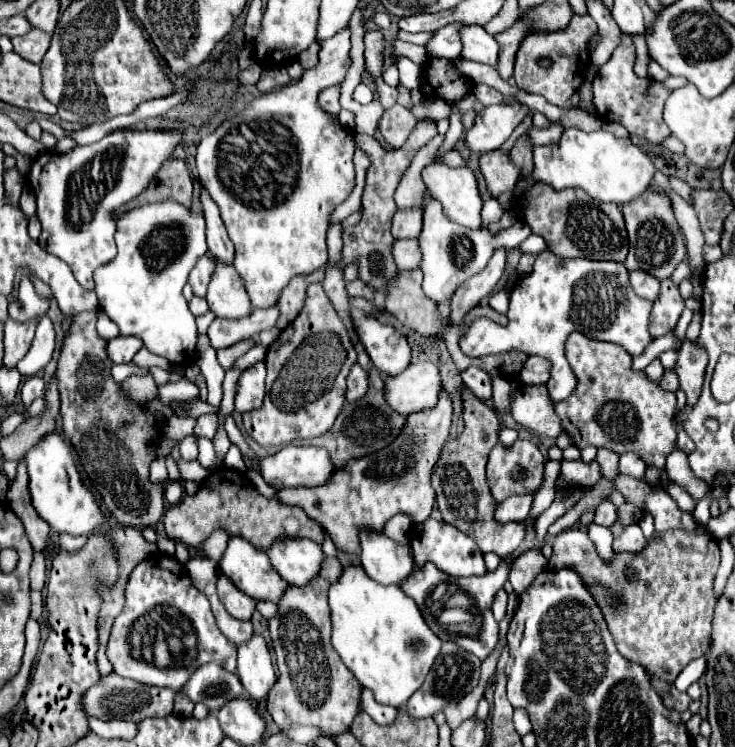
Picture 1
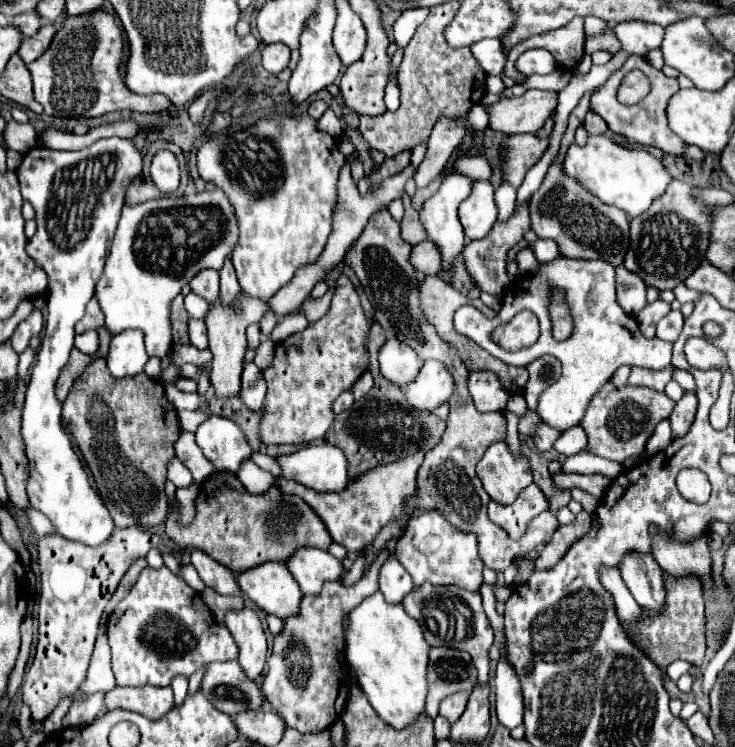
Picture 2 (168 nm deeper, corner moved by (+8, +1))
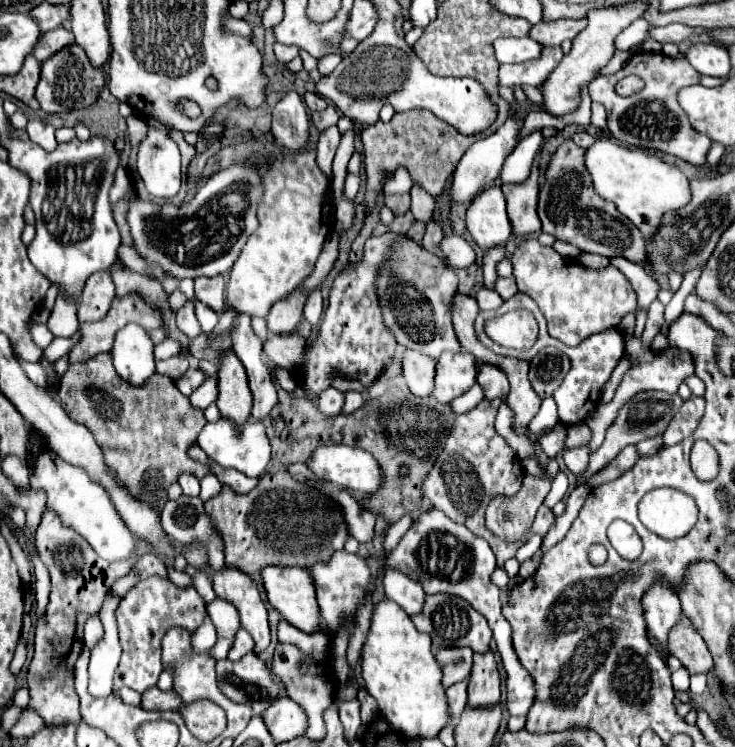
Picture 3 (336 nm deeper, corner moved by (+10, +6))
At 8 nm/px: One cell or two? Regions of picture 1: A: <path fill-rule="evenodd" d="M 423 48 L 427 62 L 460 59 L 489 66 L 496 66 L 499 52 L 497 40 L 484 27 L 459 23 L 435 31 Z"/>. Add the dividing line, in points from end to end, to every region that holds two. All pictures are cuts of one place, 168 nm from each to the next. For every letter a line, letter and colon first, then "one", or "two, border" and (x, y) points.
A: two, border (461, 25), (458, 28), (459, 42), (461, 44), (461, 50), (458, 54), (459, 58)

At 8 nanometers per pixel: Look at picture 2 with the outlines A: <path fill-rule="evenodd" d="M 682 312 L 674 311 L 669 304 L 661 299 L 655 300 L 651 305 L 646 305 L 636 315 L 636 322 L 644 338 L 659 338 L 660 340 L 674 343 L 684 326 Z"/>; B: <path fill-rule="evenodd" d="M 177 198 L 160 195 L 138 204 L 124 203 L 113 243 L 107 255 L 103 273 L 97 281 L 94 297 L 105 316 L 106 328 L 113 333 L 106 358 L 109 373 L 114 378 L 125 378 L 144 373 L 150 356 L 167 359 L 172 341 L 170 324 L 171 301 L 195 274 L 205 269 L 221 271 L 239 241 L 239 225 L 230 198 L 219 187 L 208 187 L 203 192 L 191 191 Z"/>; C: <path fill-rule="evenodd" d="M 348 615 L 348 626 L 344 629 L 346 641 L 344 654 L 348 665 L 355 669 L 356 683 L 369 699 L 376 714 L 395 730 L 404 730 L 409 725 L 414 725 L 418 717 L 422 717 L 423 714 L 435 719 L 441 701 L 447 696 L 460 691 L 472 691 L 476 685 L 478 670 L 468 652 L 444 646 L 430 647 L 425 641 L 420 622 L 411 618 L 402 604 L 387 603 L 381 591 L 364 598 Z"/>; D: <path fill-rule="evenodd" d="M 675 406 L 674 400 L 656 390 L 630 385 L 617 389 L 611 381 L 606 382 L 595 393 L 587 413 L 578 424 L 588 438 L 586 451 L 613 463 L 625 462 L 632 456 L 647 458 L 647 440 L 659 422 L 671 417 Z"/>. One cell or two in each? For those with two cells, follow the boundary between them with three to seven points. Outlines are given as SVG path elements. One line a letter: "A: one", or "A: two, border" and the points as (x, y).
A: two, border (672, 310), (656, 325), (656, 336)
B: two, border (113, 335), (122, 329), (138, 329), (143, 335), (143, 344), (149, 357)
C: two, border (430, 647), (426, 675), (426, 713)
D: one

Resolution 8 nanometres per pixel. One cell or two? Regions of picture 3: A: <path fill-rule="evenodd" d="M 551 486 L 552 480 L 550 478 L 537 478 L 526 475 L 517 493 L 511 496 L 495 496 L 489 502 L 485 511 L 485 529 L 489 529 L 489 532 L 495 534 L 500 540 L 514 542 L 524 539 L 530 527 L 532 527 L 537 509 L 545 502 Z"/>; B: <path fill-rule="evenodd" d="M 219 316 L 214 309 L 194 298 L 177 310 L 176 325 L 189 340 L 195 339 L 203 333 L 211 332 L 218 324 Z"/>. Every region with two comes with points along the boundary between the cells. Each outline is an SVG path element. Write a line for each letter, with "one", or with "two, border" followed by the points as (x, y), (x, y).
A: one
B: two, border (193, 300), (196, 319), (204, 332)

